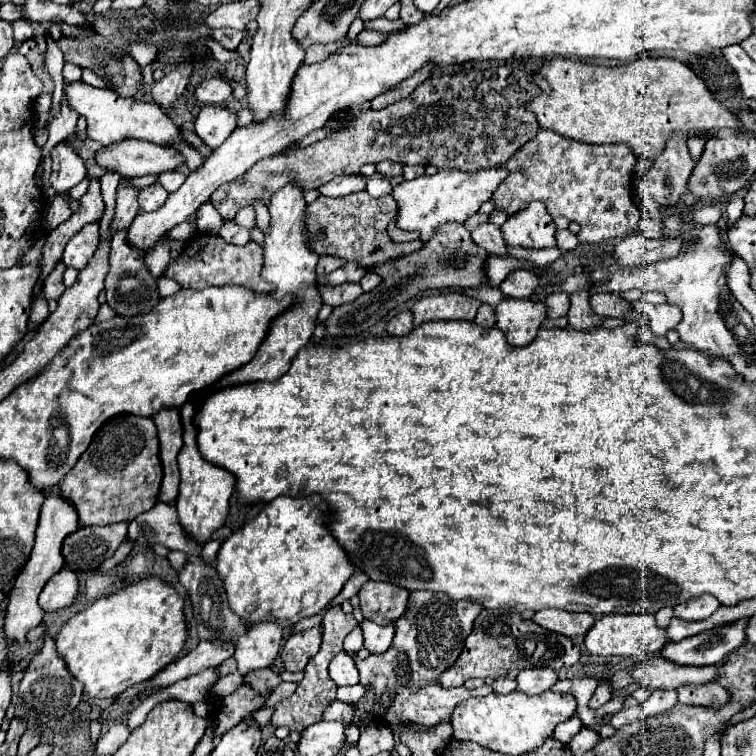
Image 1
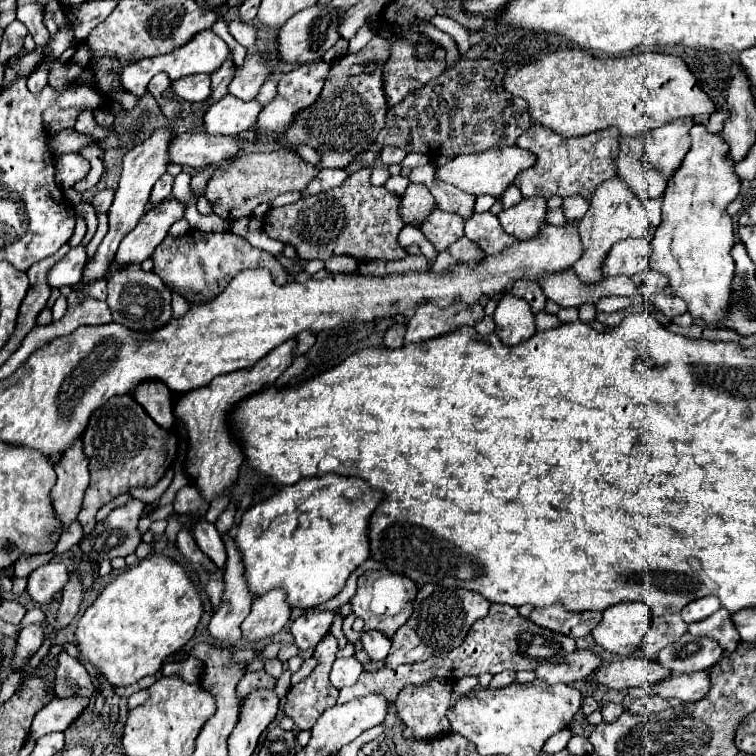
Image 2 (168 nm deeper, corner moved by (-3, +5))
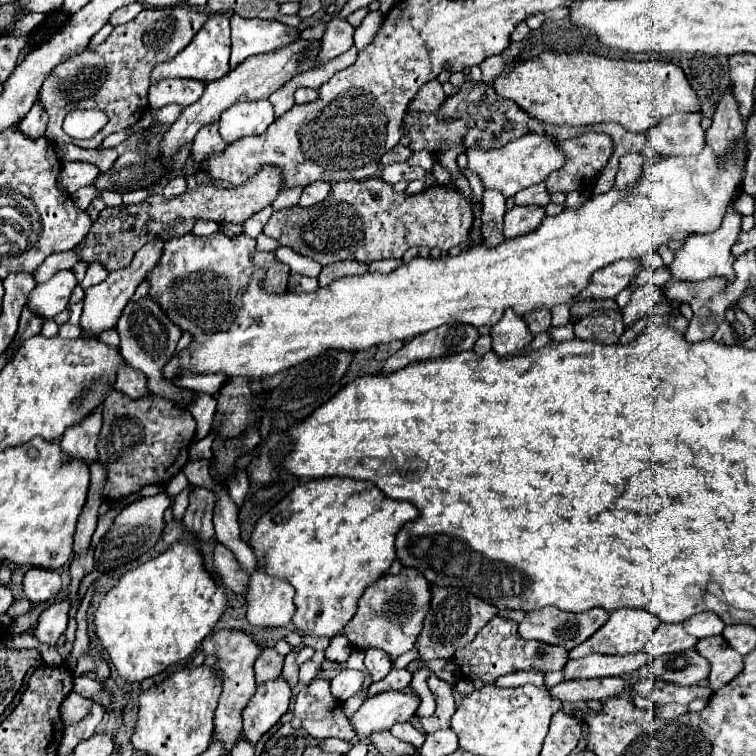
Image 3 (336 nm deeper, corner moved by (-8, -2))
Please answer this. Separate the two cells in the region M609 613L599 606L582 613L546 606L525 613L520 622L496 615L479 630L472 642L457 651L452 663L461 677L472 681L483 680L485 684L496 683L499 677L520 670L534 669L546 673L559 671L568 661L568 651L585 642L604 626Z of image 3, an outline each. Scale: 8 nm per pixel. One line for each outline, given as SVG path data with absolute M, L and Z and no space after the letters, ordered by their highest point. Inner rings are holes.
M546 606L525 613L523 619L518 622L518 633L519 637L525 640L537 640L538 642L560 646L570 651L575 646L585 642L590 636L593 636L601 626L604 626L609 619L609 613L599 606L582 613L565 612L554 606Z
M496 615L479 630L472 642L457 651L452 663L461 677L472 681L483 680L485 684L490 684L496 683L499 677L520 670L534 669L546 673L559 671L568 661L567 654L568 650L563 647L519 637L518 622Z

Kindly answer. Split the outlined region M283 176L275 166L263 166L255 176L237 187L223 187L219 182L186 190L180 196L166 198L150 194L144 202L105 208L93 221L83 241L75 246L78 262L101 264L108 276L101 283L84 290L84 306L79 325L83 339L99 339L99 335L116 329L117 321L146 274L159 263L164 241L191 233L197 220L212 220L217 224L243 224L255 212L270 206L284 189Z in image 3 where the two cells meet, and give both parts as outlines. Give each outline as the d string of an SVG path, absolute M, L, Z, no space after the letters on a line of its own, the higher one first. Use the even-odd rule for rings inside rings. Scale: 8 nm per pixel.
M263 166L255 176L237 187L223 187L219 182L186 190L180 196L166 198L164 194L150 194L144 202L105 208L93 221L83 241L75 246L78 262L101 264L108 273L130 266L137 251L156 239L168 241L191 233L197 220L212 220L217 224L243 224L255 212L270 206L284 189L283 176L275 166Z
M161 239L144 244L133 257L130 266L108 273L108 276L101 283L84 290L83 314L81 314L81 321L78 325L81 328L80 336L83 339L89 339L89 341L91 339L99 339L101 333L116 329L117 321L123 315L127 303L131 301L131 296L134 295L133 293L137 290L139 284L145 280L146 274L149 274L153 267L159 263L163 244L164 240Z

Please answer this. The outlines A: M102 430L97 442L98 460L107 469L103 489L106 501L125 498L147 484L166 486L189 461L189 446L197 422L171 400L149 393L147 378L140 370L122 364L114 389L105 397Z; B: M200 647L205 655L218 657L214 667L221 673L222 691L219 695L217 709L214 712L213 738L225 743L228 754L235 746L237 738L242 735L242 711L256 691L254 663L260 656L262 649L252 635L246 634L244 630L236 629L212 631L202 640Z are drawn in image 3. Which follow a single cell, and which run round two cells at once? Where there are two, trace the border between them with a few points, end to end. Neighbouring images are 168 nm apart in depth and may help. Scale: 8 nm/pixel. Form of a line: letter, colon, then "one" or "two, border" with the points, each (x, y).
A: two, border (113, 389), (117, 389), (131, 398), (150, 394)
B: one

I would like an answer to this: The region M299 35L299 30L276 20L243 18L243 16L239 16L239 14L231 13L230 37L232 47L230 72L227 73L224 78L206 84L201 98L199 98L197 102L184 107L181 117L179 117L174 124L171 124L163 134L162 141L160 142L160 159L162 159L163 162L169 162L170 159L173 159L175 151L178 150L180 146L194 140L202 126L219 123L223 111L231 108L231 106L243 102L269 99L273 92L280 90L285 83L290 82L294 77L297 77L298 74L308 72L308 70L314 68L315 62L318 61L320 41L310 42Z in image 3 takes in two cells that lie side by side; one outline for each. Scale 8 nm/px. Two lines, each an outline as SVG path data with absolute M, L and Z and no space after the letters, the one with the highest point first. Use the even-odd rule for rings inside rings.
M230 14L232 42L230 71L242 65L249 57L273 53L300 38L300 31L276 20L243 18Z
M300 37L299 40L273 53L249 57L246 62L236 66L236 70L230 71L224 78L206 84L201 98L184 107L181 117L164 132L160 142L160 159L163 162L169 162L180 146L194 140L202 126L219 123L223 111L231 106L243 102L269 99L273 92L280 90L285 83L290 82L298 74L314 68L319 52L320 41L310 42Z

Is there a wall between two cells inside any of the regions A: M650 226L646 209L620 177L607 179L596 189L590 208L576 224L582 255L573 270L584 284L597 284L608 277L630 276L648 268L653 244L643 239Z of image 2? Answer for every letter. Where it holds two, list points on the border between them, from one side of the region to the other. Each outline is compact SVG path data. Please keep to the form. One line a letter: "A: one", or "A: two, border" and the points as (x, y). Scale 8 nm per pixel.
A: two, border (642, 238), (633, 236), (618, 240), (609, 249), (601, 267), (605, 277)

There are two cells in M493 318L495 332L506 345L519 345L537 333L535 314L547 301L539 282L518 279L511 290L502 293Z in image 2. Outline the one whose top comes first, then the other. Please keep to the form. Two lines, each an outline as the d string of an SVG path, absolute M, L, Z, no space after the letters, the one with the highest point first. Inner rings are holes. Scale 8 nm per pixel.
M518 279L518 282L513 283L513 287L511 287L509 292L514 297L525 299L530 304L534 314L543 311L547 301L547 297L542 292L542 288L540 288L539 282L537 281Z
M509 291L502 293L493 318L495 332L506 345L519 345L537 333L535 314L525 299L514 297Z

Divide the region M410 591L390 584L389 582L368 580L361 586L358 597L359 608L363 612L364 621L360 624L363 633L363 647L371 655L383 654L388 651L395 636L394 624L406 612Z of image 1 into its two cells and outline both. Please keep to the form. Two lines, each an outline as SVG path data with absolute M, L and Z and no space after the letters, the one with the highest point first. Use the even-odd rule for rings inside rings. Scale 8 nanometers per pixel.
M368 580L358 597L364 620L380 626L394 625L406 612L410 591L389 582Z
M364 620L360 624L363 633L363 647L367 649L371 655L383 654L388 651L395 636L394 625L388 627L380 626L369 620Z

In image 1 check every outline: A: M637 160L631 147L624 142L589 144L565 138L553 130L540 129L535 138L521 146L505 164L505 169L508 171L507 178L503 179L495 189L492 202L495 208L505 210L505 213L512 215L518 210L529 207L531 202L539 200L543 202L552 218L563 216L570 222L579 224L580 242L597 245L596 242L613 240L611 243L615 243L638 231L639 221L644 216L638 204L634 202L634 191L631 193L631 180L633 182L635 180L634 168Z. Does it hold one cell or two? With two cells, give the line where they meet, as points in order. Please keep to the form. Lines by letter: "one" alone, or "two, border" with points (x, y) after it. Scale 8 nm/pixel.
A: one

